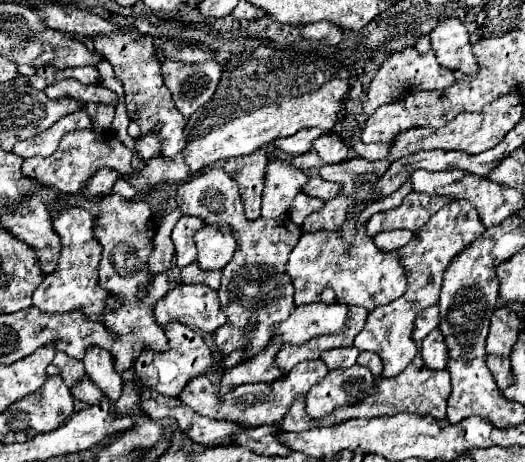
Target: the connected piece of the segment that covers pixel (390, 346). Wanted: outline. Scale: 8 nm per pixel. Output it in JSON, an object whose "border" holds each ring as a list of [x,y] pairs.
{"border":[[[455,200],[453,204],[447,204],[445,208],[441,208],[429,220],[429,224],[419,228],[415,232],[415,238],[399,250],[399,264],[405,268],[409,286],[401,298],[369,312],[365,328],[355,336],[355,344],[353,344],[359,350],[371,350],[381,356],[385,366],[381,376],[397,376],[415,358],[417,346],[411,338],[415,316],[427,306],[437,304],[441,294],[441,284],[443,284],[443,272],[447,270],[449,262],[461,250],[465,250],[473,240],[477,240],[483,232],[485,232],[485,226],[481,224],[479,212],[475,210],[475,206],[469,204],[467,200]]]}

